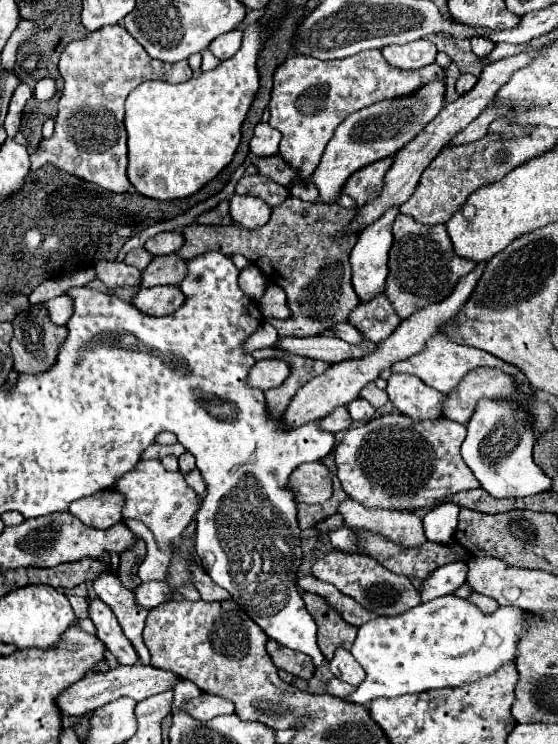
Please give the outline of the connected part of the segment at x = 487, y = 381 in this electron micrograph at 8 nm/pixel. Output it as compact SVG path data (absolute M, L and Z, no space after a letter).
M476 368L468 372L456 390L444 398L442 416L466 424L480 398L516 398L516 382L512 376L496 368Z

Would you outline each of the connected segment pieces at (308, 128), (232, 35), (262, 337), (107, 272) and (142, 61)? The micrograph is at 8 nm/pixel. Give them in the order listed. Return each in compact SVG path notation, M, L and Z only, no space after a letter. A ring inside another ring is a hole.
M364 50L356 56L328 62L298 54L286 58L274 72L268 124L282 134L280 156L300 172L300 178L296 178L294 184L312 176L332 132L348 114L382 100L408 96L420 86L432 82L440 70L442 68L436 64L418 70L400 70L390 66L380 50Z
M232 30L232 32L228 32L228 34L218 36L218 38L210 44L210 50L212 50L212 54L214 54L218 60L228 60L228 58L232 58L232 56L238 52L240 42L242 42L242 30Z
M262 322L260 328L252 334L252 338L246 342L246 352L254 352L258 348L266 348L266 346L274 346L278 342L278 334L276 330L268 324L268 322Z
M102 260L96 266L98 278L108 286L108 288L118 288L118 286L140 286L140 270L134 266L128 266L124 262L108 262Z
M116 24L116 26L106 26L94 34L88 34L84 40L78 42L70 42L62 56L60 56L60 64L58 64L60 76L64 78L64 90L58 102L58 116L56 116L56 132L50 140L42 140L38 150L30 156L32 166L30 170L38 170L44 164L54 164L56 168L78 176L86 182L98 184L102 188L114 190L114 192L126 192L130 190L130 182L126 178L126 128L124 128L124 100L126 96L140 86L146 80L164 80L170 84L180 84L192 78L192 70L188 66L186 60L176 62L176 64L168 64L168 62L160 62L154 58L148 58L146 50L126 32L124 26ZM106 108L106 112L112 112L112 122L110 124L100 124L100 114L98 110ZM84 112L86 116L92 120L90 124L84 120Z

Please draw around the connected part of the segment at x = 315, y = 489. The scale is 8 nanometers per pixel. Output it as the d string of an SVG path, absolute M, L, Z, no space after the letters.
M308 462L292 472L288 488L294 492L296 502L322 504L332 496L332 478L324 464Z

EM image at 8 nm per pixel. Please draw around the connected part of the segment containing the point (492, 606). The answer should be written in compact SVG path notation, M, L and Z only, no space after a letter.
M472 592L470 596L468 596L468 602L476 602L478 604L478 608L484 612L484 614L492 614L492 610L496 610L498 608L498 604L492 600L492 598L486 598L486 596L482 596L482 594L476 594L476 592Z

